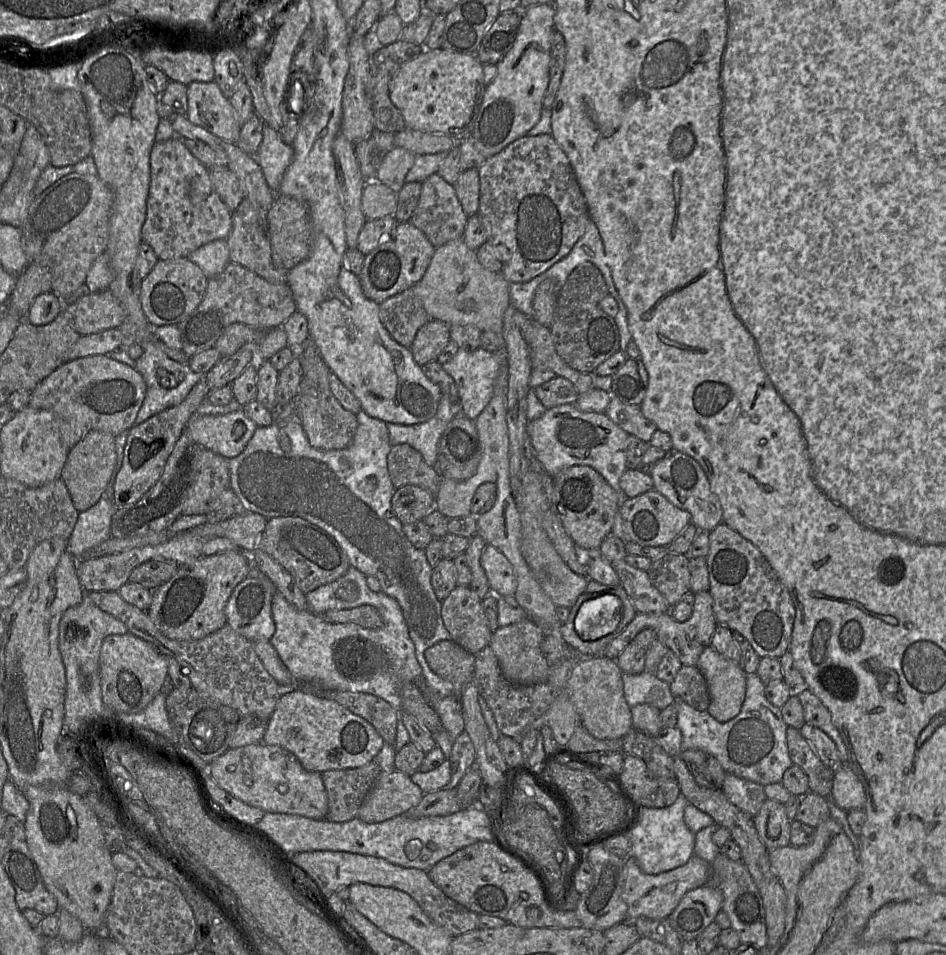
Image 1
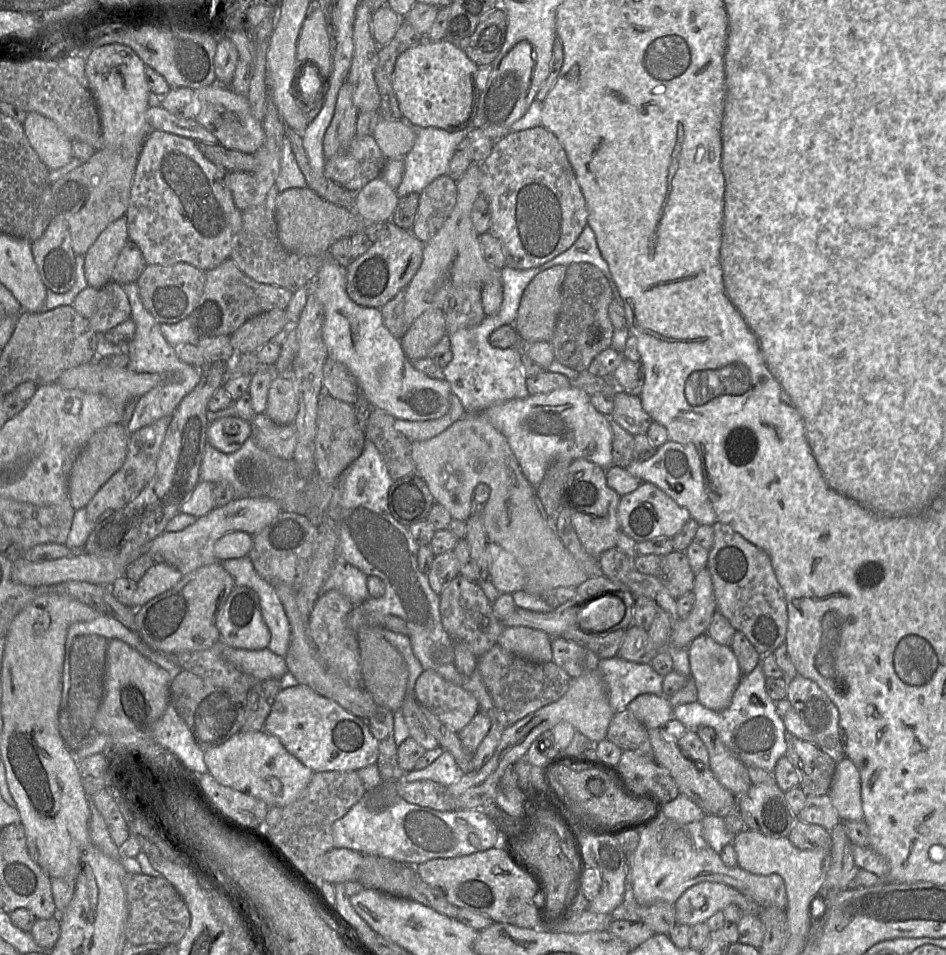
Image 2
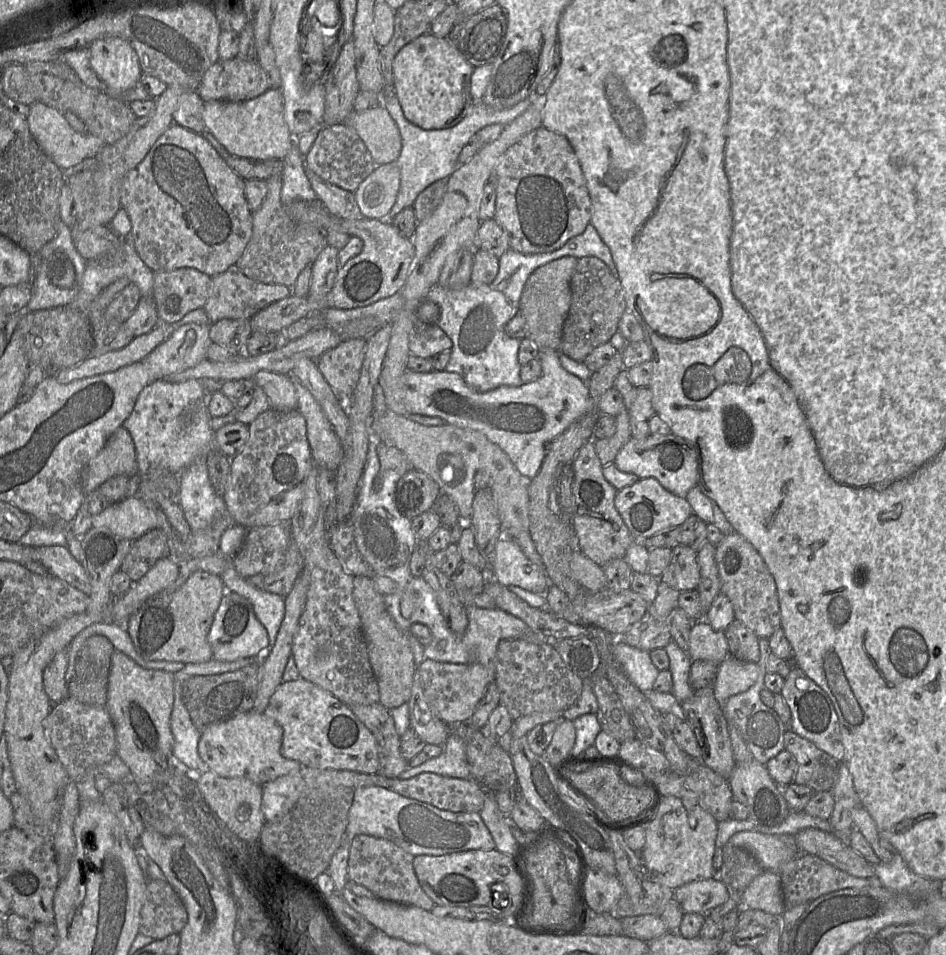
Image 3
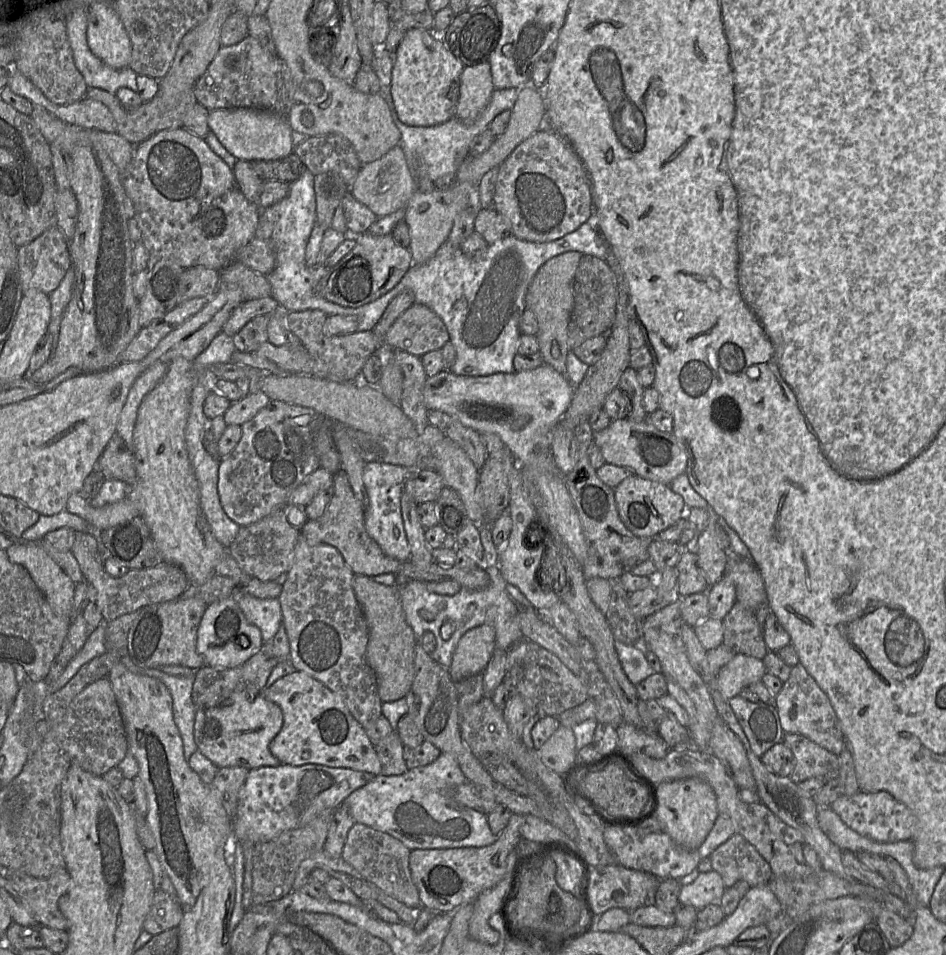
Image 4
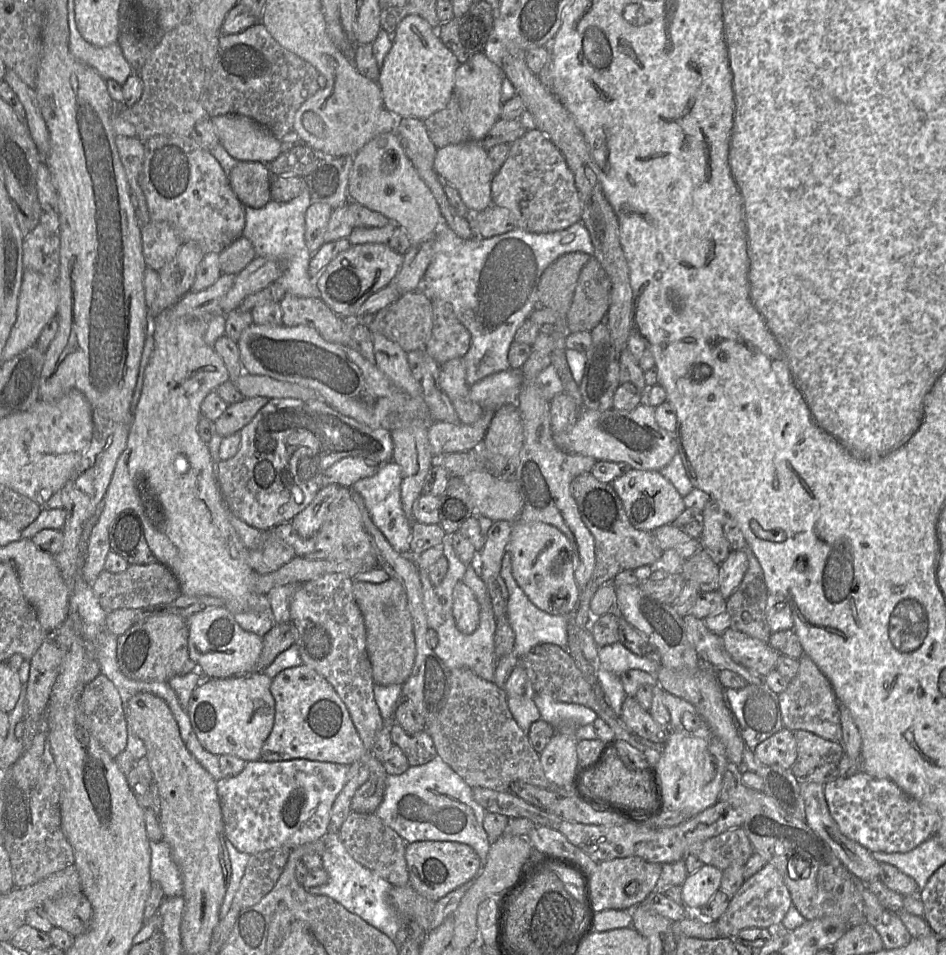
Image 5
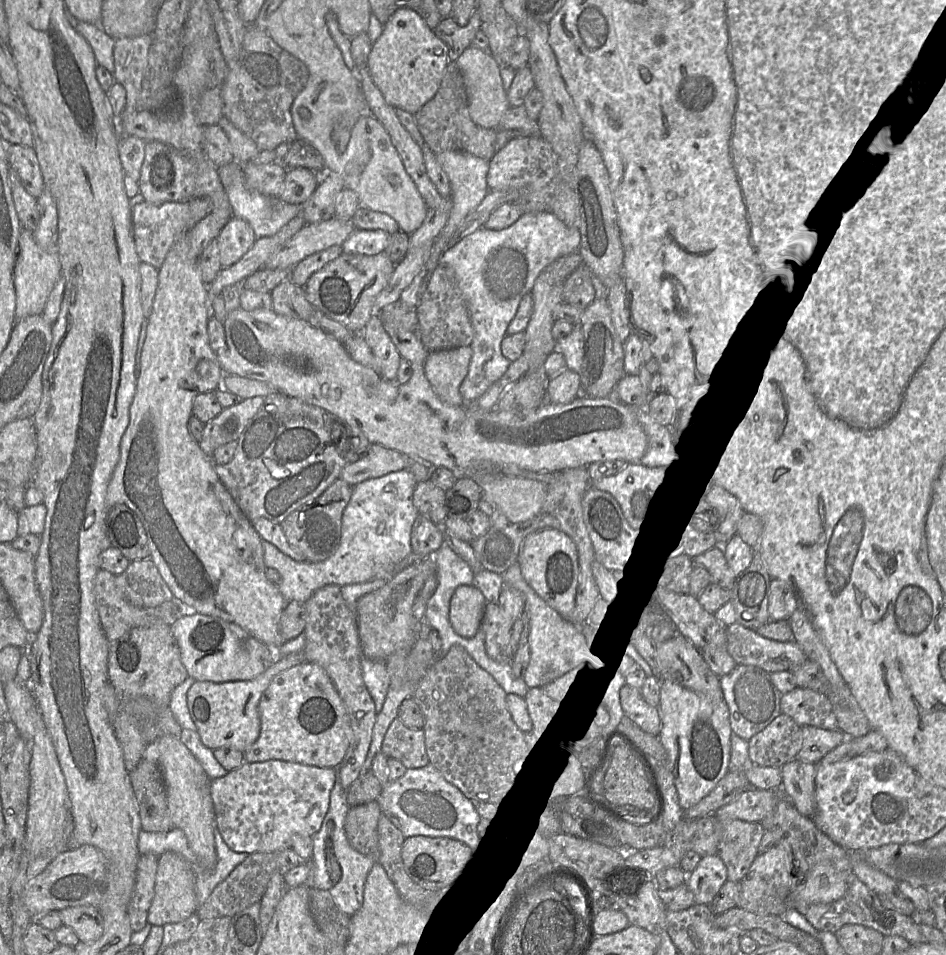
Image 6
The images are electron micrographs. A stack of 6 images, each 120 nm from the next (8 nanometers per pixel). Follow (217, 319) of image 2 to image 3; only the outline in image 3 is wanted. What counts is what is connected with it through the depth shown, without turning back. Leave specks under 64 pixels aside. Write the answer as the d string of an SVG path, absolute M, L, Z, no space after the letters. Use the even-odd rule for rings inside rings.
M234 264L224 272L211 277L209 295L203 309L211 324L222 319L251 319L261 309L291 294L292 287L255 281Z

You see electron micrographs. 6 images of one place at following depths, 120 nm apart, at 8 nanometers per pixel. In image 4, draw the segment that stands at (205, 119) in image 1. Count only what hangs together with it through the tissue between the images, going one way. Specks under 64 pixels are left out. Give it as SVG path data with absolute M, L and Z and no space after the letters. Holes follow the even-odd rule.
M228 108L209 111L208 127L223 147L237 160L271 161L293 153L292 128L285 116L255 108Z

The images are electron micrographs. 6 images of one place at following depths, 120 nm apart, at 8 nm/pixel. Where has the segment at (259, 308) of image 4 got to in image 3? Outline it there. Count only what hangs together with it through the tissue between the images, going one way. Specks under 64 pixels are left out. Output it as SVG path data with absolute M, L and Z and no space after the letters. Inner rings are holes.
M222 319L210 324L209 337L232 353L245 353L246 342L252 333L250 319Z

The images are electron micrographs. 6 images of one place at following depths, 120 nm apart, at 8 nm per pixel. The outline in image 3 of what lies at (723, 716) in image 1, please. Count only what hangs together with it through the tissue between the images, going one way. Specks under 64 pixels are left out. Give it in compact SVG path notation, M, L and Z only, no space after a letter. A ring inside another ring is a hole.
M705 620L694 621L688 650L692 661L709 660L720 664L729 654L724 632L714 630Z

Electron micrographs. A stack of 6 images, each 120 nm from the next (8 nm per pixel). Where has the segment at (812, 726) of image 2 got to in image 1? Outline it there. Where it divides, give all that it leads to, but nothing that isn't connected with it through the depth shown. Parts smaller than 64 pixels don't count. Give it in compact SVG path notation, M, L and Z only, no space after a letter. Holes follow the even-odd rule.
M807 687L794 690L794 694L797 695L803 706L805 723L824 731L834 741L841 761L844 764L848 763L847 748L838 729L832 723L829 710Z

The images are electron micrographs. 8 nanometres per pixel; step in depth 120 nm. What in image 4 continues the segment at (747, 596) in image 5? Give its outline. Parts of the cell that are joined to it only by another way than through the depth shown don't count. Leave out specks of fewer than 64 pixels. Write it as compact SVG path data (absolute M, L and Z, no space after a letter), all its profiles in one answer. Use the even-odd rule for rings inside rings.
M736 601L722 622L723 644L735 653L763 659L769 652L755 611Z

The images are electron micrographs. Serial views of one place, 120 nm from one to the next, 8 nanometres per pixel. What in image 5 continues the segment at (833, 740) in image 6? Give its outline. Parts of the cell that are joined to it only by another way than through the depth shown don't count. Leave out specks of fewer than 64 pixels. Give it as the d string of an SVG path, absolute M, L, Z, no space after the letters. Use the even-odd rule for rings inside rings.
M804 730L792 732L797 743L797 758L791 771L796 778L803 779L817 767L827 763L839 764L844 754L841 743Z

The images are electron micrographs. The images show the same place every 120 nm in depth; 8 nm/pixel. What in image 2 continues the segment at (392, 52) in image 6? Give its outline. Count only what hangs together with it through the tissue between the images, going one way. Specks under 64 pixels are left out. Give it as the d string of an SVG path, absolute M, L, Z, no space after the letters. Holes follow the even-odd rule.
M425 39L405 50L398 56L392 76L392 85L402 116L420 127L434 127L449 132L473 129L481 93L476 84L478 68L464 50L445 39L440 41Z

